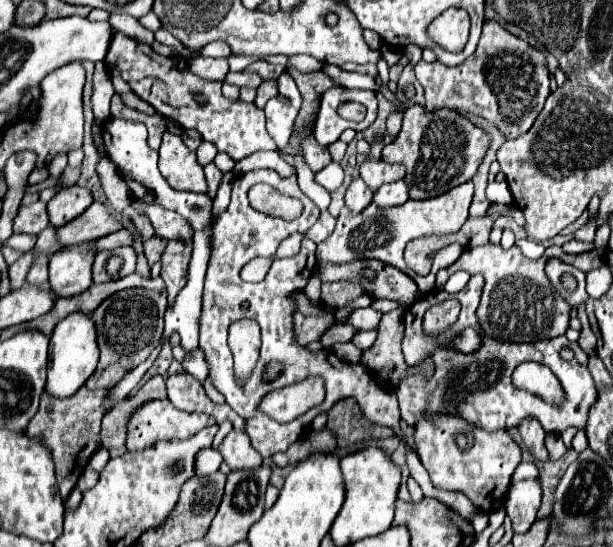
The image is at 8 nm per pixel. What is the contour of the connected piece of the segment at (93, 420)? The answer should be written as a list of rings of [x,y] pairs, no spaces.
[[[80,387],[72,397],[58,399],[52,397],[50,393],[42,393],[38,413],[32,417],[28,423],[26,433],[30,437],[44,437],[56,465],[56,479],[60,487],[60,497],[66,501],[72,489],[78,483],[78,477],[82,475],[86,463],[98,451],[100,447],[100,421],[106,415],[106,405],[104,399],[110,393],[110,389],[96,389],[90,391],[88,387]]]

